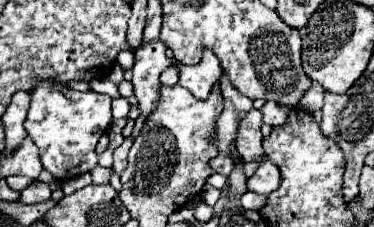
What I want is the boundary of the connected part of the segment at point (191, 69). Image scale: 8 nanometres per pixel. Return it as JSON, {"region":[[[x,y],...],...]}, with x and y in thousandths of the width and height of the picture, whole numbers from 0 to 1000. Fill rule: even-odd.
{"region":[[[559,220],[537,229],[532,282],[473,282],[479,300],[479,379],[500,388],[527,432],[553,432],[570,370],[586,352],[596,300],[580,264],[580,247]]]}

